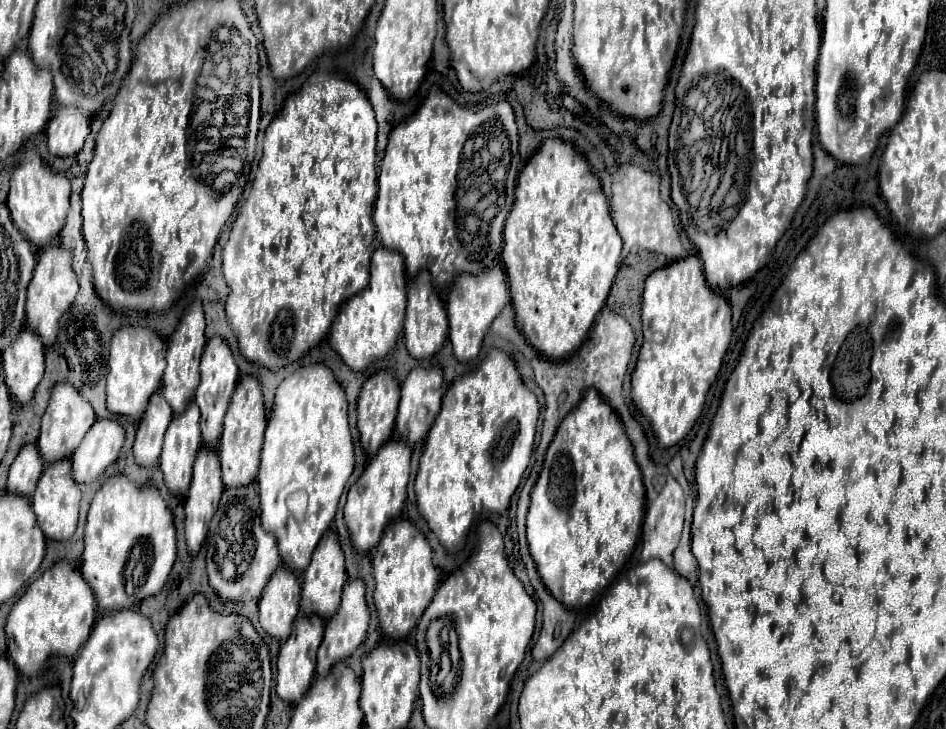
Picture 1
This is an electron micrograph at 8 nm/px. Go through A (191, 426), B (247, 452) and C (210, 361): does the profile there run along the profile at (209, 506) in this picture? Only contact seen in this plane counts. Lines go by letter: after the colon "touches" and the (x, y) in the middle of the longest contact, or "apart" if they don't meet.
A: touches (192, 472)
B: touches (220, 469)
C: touches (208, 447)

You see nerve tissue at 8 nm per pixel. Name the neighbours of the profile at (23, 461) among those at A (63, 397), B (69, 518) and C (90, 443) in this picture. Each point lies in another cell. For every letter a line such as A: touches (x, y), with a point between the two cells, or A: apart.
A: touches (39, 455)
B: touches (38, 482)
C: apart

